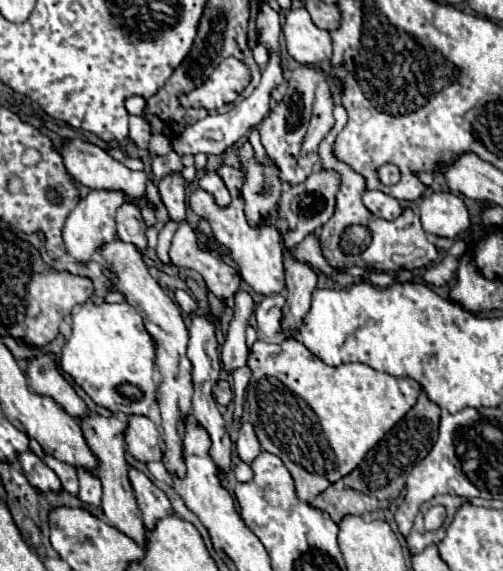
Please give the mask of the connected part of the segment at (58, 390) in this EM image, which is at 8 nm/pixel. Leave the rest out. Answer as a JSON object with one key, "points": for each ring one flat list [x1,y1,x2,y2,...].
{"points":[[44,354,42,358,28,362,28,384,34,394,50,396,68,416,78,420,88,416,88,406,58,372,54,354]]}

